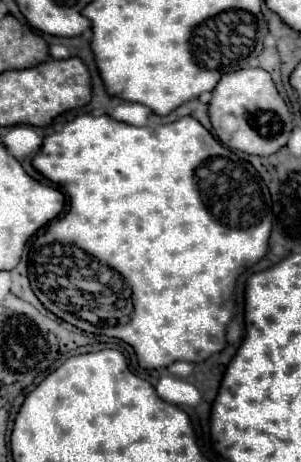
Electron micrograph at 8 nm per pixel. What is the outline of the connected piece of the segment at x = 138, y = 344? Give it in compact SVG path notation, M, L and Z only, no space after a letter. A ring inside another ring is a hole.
M82 114L82 116L78 116L76 120L68 121L60 132L52 132L50 136L46 136L44 138L44 144L42 144L42 148L40 148L40 152L34 156L34 160L32 160L32 166L38 170L38 172L42 172L49 181L54 183L55 185L60 186L60 190L62 192L66 192L68 196L70 196L70 210L66 212L66 216L60 216L60 218L56 218L54 222L50 222L50 226L42 232L42 234L38 234L38 238L36 238L36 244L32 246L32 252L34 254L30 254L30 266L28 266L28 272L30 272L30 284L32 284L32 290L34 290L34 294L38 296L38 300L50 310L50 312L54 312L58 318L62 318L62 320L66 320L66 322L70 322L70 324L74 324L74 326L78 326L78 328L82 328L82 330L86 330L86 332L96 332L96 334L106 334L106 336L116 336L116 338L120 338L120 340L124 340L124 342L128 342L134 350L136 350L136 354L138 354L138 364L142 366L142 368L146 368L146 370L154 370L154 368L166 368L166 366L170 366L170 364L174 364L174 362L178 362L178 360L186 360L186 362L202 362L202 360L206 360L206 358L210 358L212 354L216 354L216 352L220 352L220 350L224 350L224 346L226 346L226 326L228 326L228 322L230 322L230 318L232 318L232 308L234 308L234 300L232 299L232 284L234 284L234 278L240 274L240 270L246 266L246 262L244 260L252 260L252 262L258 262L260 258L264 258L266 256L266 252L268 252L268 238L270 238L270 230L272 230L272 206L270 206L270 192L268 192L268 188L266 188L266 184L264 184L264 180L262 180L262 176L254 170L254 166L250 164L250 162L246 162L246 160L242 160L242 158L238 158L232 150L228 150L226 146L222 146L198 120L194 120L192 116L184 116L184 118L180 118L180 120L176 120L176 122L172 122L172 124L160 124L160 126L132 126L132 124L126 124L126 122L118 122L118 120L114 120L114 118L110 118L108 114L102 114L102 116L92 116L92 114ZM54 252L58 252L58 260L60 262L64 262L66 264L66 268L70 266L74 266L74 276L80 272L80 274L84 274L86 278L88 278L88 282L92 282L92 280L96 280L96 282L100 282L102 284L102 292L104 290L112 290L112 300L118 300L120 302L120 310L116 312L116 308L112 310L112 304L96 304L96 300L92 300L92 292L84 292L84 286L82 286L82 290L80 288L64 288L64 270L52 270L52 264L54 264ZM108 314L112 314L112 320L104 320L104 316L108 316ZM88 316L100 316L100 320L104 320L104 322L90 322L88 320Z

